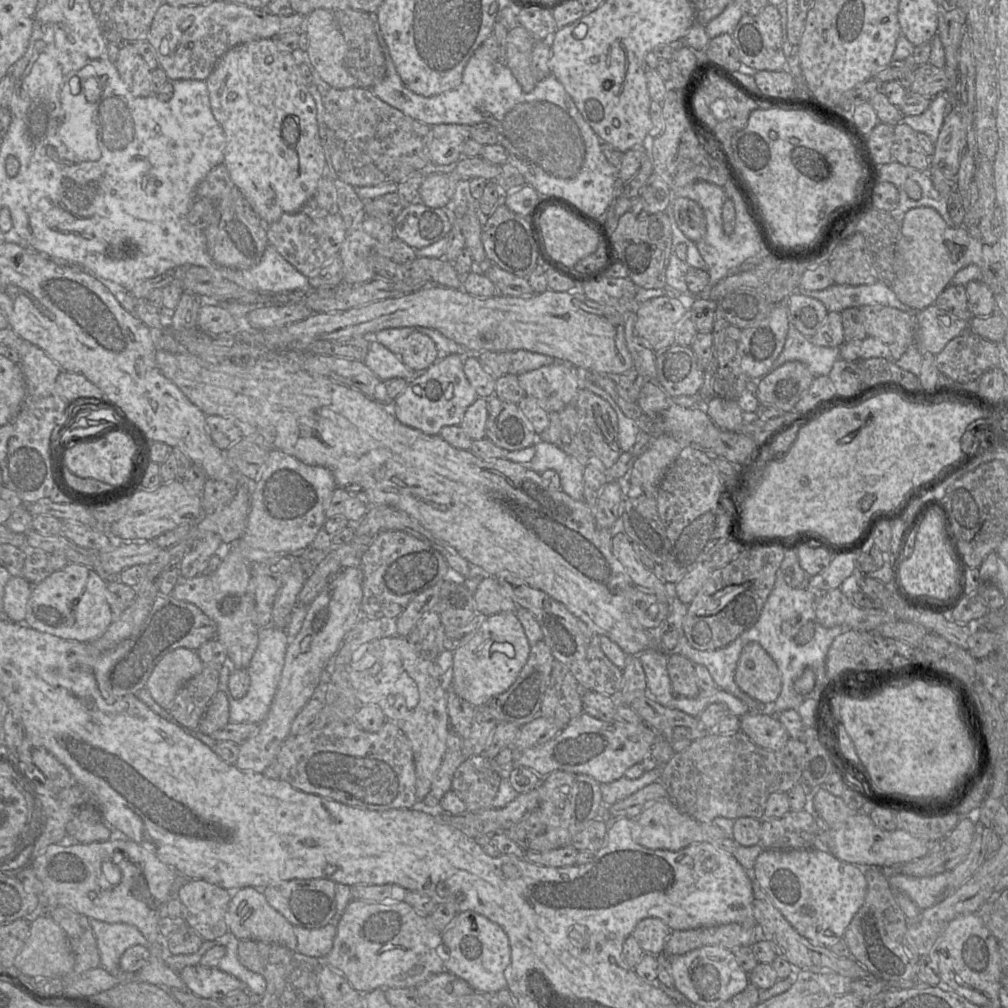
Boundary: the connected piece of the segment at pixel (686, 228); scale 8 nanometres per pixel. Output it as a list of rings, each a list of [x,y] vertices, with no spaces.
[[[680,197],[673,203],[673,215],[679,229],[691,241],[699,242],[706,233],[706,218],[700,205]]]

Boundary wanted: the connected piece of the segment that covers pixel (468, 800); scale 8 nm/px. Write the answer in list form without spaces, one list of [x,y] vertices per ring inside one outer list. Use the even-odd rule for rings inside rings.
[[[474,755],[466,758],[456,769],[452,790],[465,803],[468,813],[477,813],[493,808],[500,780],[490,760],[483,755]]]

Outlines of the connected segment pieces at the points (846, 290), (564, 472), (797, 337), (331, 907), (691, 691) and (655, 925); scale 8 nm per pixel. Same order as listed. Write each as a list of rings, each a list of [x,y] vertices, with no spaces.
[[[879,281],[858,286],[833,284],[821,291],[810,291],[798,286],[796,292],[819,300],[828,312],[841,313],[847,308],[860,308],[866,305],[888,306],[910,316],[916,316],[920,312],[901,303],[892,288]]]
[[[536,440],[535,456],[529,463],[519,463],[541,474],[546,470],[557,472],[561,490],[572,499],[583,501],[584,467],[576,458],[566,454],[554,444]]]
[[[789,320],[788,333],[782,352],[771,366],[771,371],[790,361],[799,361],[814,375],[828,376],[834,363],[840,358],[839,347],[815,346],[802,335]]]
[[[293,879],[272,883],[263,889],[263,894],[267,902],[293,926],[316,929],[327,925],[336,912],[335,886],[335,882],[327,879]]]
[[[676,651],[667,655],[667,672],[672,690],[677,695],[694,698],[699,692],[694,665],[689,659]]]
[[[649,917],[641,920],[632,932],[645,954],[657,956],[664,947],[671,929],[659,918]]]

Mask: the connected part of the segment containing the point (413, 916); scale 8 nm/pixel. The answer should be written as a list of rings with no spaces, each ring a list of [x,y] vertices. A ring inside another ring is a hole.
[[[351,900],[338,923],[333,947],[321,960],[343,975],[359,993],[377,988],[415,988],[430,976],[445,971],[444,961],[437,953],[437,947],[442,943],[441,933],[405,901],[368,903]]]

